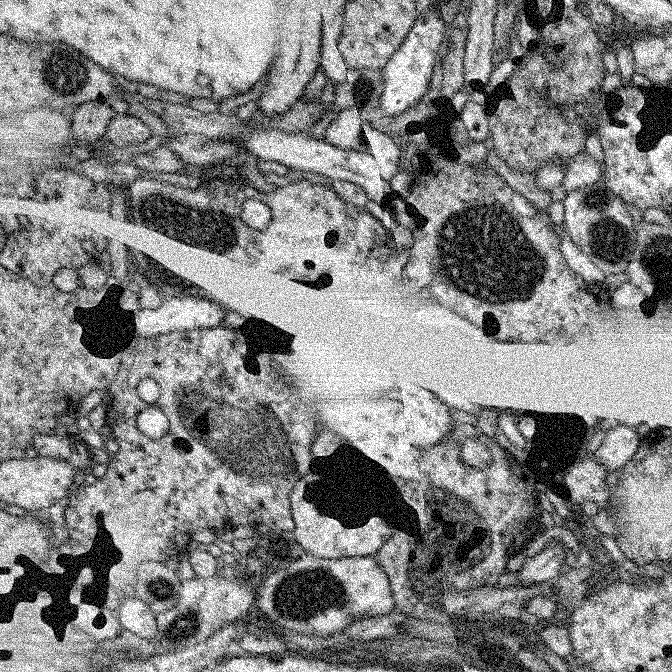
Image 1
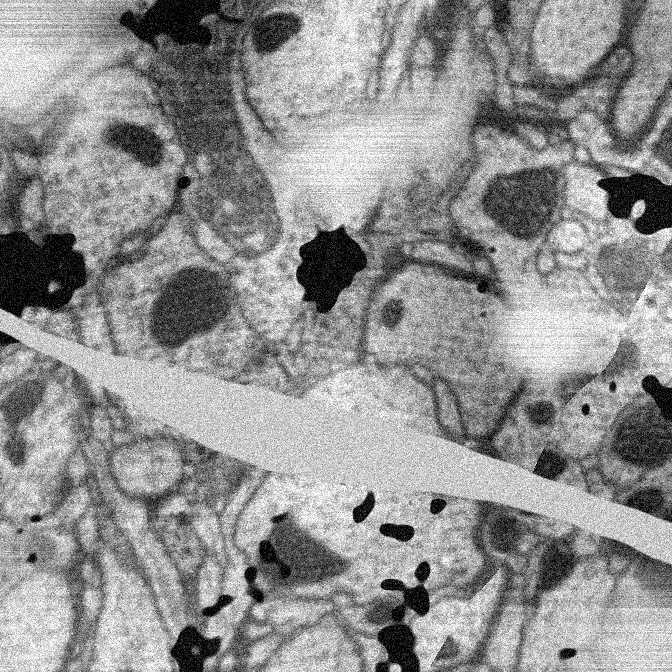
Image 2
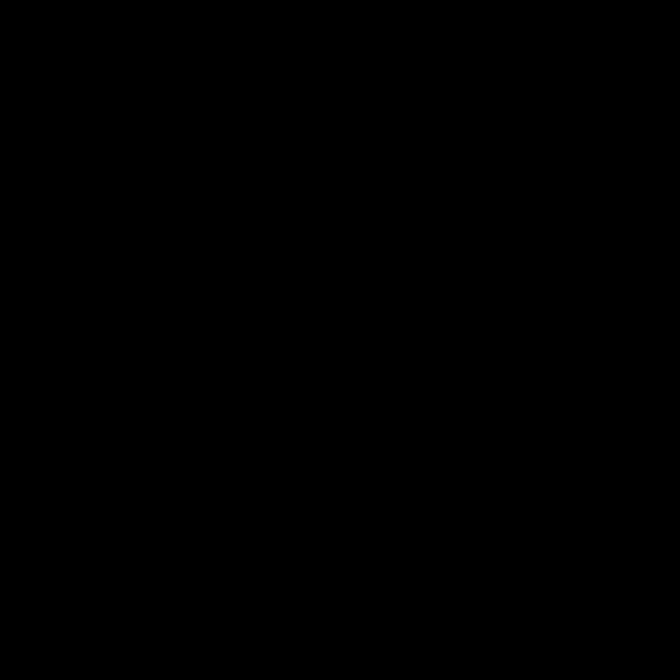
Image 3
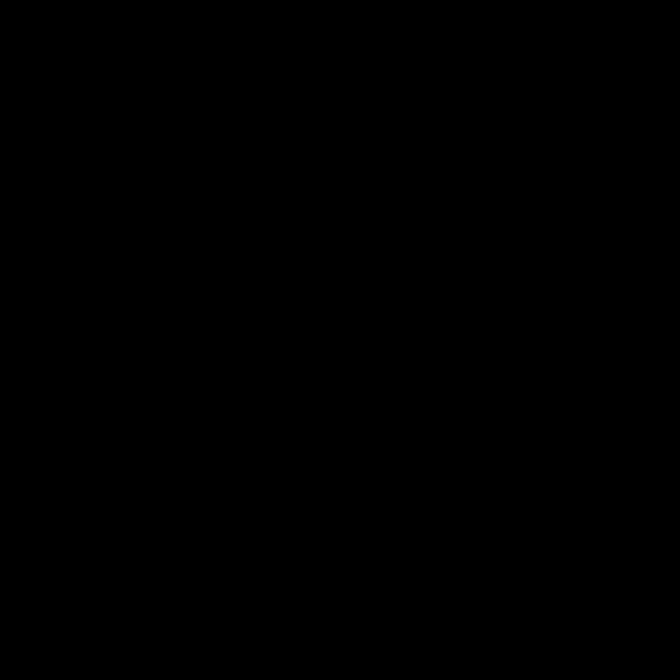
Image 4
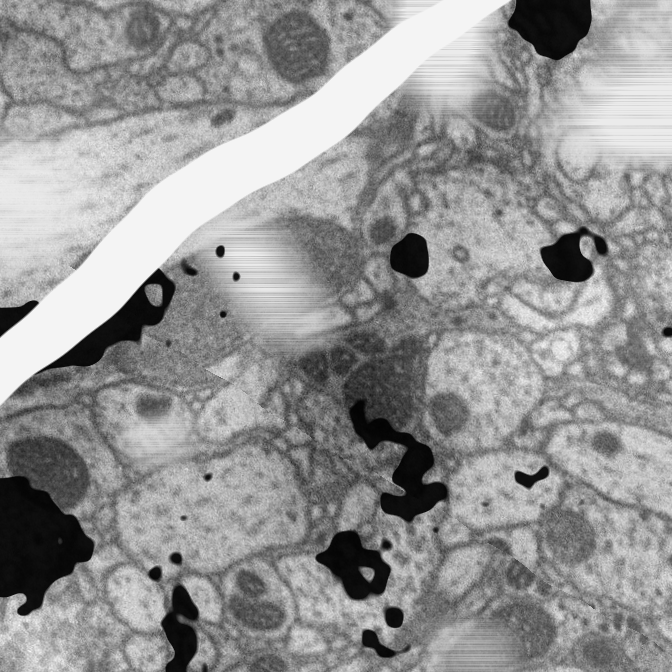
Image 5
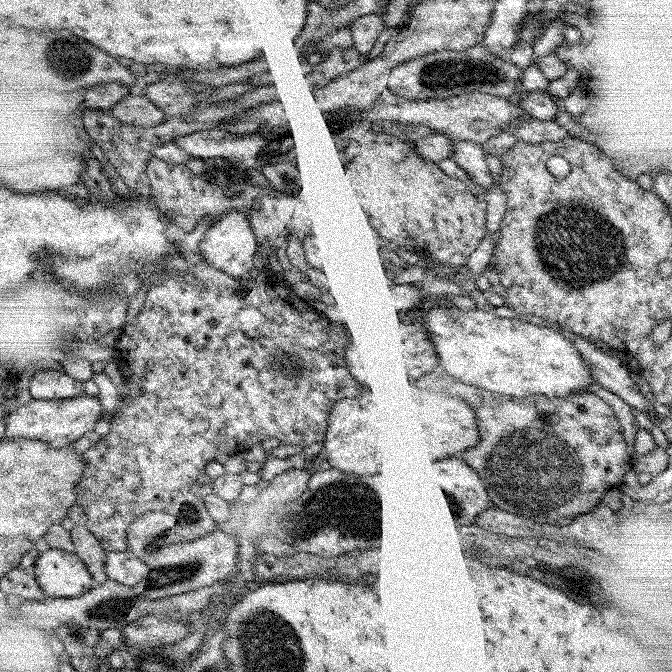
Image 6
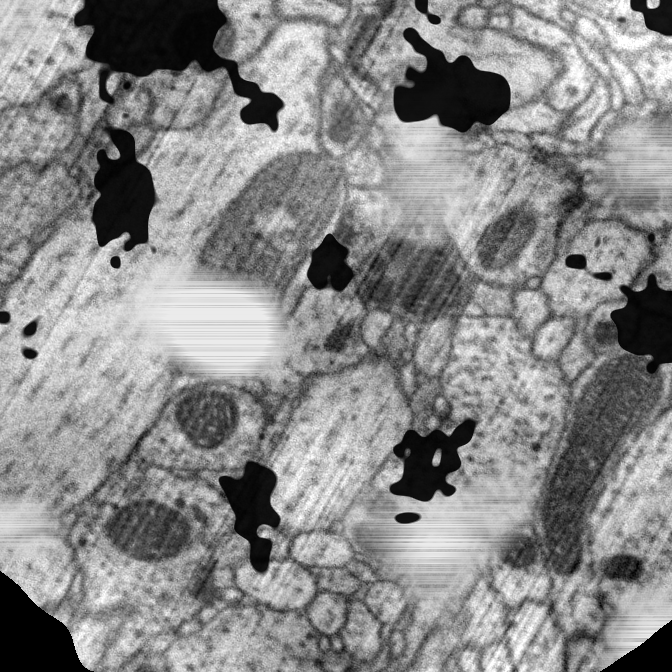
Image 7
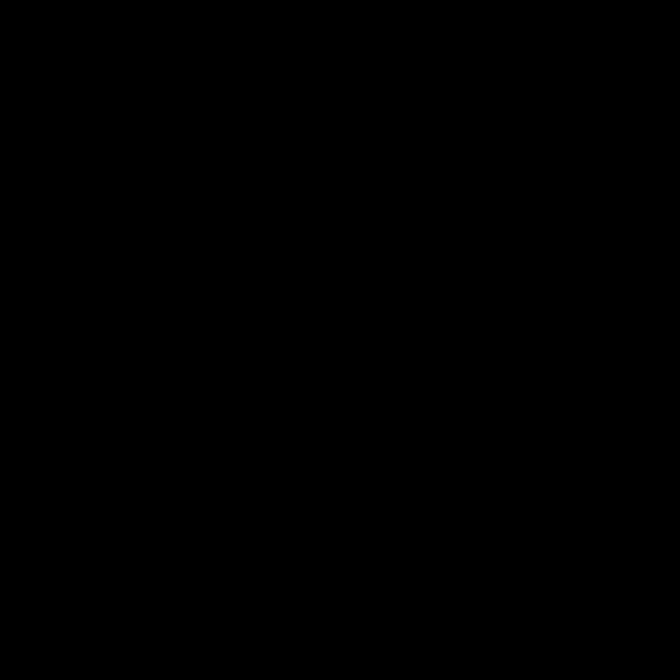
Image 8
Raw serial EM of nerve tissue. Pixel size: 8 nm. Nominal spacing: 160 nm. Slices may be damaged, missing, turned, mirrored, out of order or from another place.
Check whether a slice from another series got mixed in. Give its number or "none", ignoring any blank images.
2

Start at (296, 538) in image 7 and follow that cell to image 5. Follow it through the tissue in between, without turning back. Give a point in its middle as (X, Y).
(201, 595)

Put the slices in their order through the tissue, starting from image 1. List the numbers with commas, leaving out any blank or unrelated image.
1, 6, 5, 7

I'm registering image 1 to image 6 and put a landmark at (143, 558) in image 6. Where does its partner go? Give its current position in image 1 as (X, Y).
(146, 602)

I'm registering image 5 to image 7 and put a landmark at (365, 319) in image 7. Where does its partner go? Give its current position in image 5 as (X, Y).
(313, 390)

